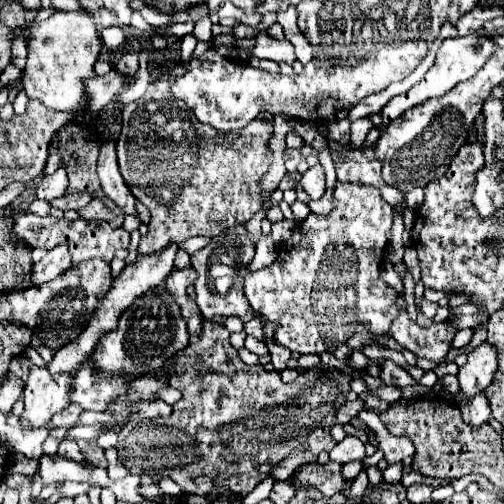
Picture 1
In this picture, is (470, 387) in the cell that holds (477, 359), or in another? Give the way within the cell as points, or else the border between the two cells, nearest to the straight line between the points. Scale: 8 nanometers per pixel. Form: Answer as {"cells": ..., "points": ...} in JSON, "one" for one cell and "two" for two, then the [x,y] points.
{"cells":"one","points":[[469,385]]}

